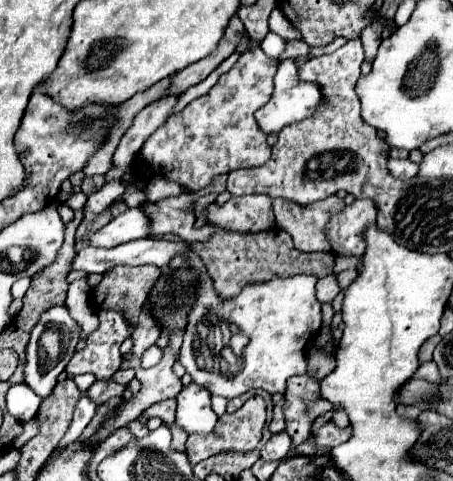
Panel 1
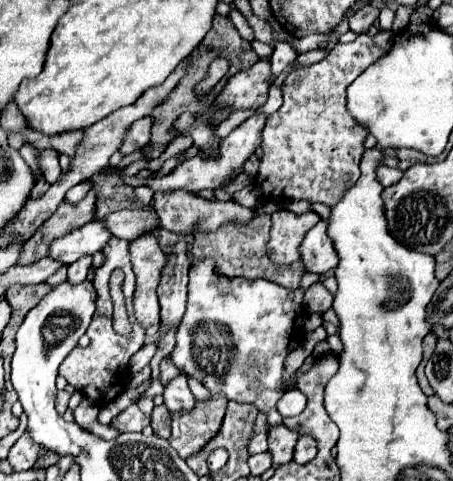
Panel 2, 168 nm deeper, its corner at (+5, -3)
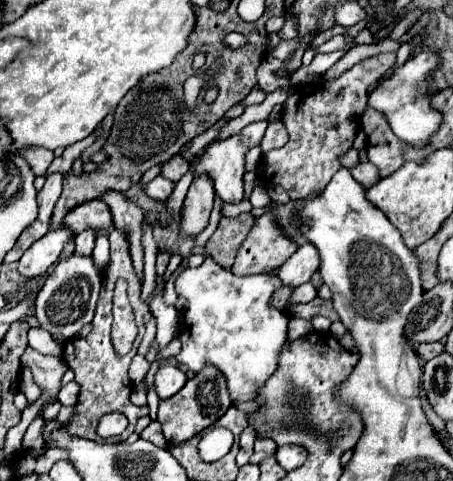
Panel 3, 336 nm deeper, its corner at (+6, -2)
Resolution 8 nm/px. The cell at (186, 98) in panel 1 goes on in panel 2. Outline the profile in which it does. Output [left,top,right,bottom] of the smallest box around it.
[119,118,153,154]

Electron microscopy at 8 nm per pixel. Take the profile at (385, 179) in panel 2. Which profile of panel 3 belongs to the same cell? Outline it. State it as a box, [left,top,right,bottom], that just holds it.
[350,161,380,189]

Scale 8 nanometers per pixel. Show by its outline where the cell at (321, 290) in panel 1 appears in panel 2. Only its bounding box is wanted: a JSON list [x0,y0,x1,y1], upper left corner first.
[305,282,333,314]

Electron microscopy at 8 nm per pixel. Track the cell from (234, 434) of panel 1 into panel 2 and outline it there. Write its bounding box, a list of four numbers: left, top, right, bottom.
[169,396,227,458]

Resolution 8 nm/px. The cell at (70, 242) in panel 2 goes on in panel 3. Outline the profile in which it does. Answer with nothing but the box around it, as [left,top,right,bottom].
[18,227,76,279]

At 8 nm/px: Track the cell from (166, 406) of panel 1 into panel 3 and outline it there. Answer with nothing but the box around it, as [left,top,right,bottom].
[140,421,166,447]

